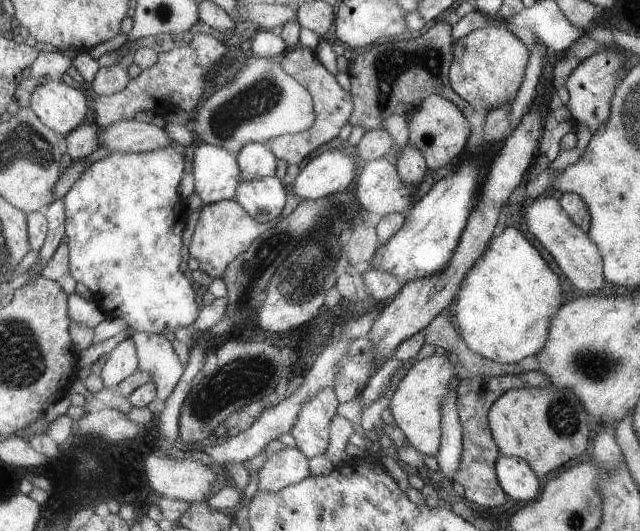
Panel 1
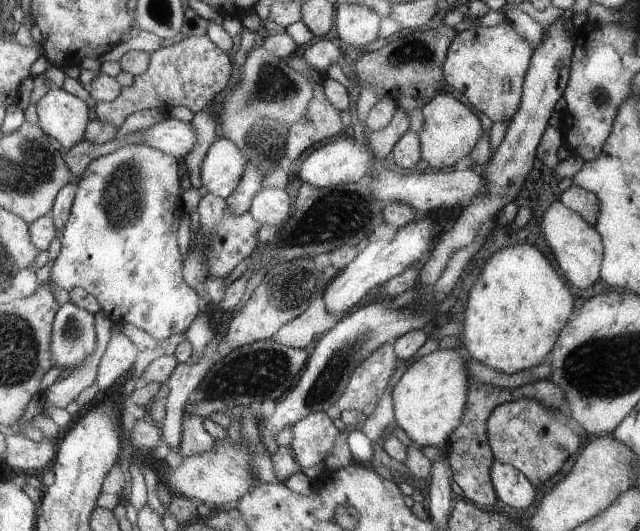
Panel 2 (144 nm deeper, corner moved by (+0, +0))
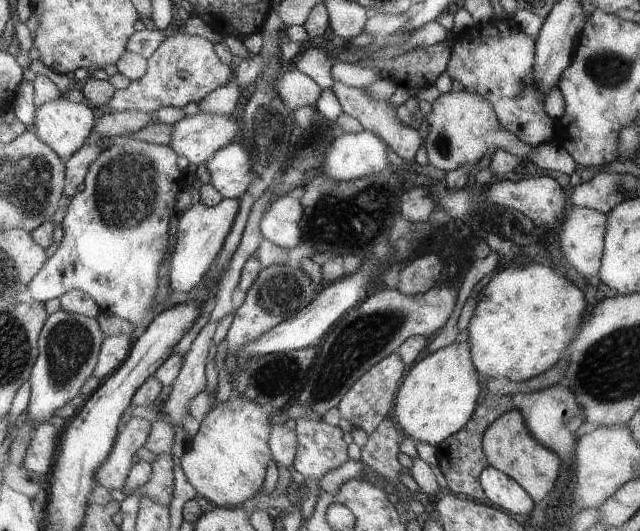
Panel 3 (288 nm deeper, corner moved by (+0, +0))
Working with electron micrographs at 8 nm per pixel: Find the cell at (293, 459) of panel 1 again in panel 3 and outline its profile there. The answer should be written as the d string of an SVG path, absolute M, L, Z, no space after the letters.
M281 418L273 426L271 446L273 446L277 466L293 468L293 464L297 460L297 454L299 454L299 434L297 434L297 430L287 428Z

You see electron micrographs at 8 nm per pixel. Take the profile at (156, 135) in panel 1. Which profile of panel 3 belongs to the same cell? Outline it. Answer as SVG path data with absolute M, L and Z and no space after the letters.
M229 114L185 116L173 126L175 132L169 146L197 166L209 162L219 150L233 144L239 132L243 132L237 120Z

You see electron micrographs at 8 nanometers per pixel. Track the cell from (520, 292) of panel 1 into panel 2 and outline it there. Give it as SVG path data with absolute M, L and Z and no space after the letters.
M515 244L495 252L471 286L463 310L463 344L469 358L505 374L539 366L551 354L561 330L571 320L573 298L567 284L533 244Z

